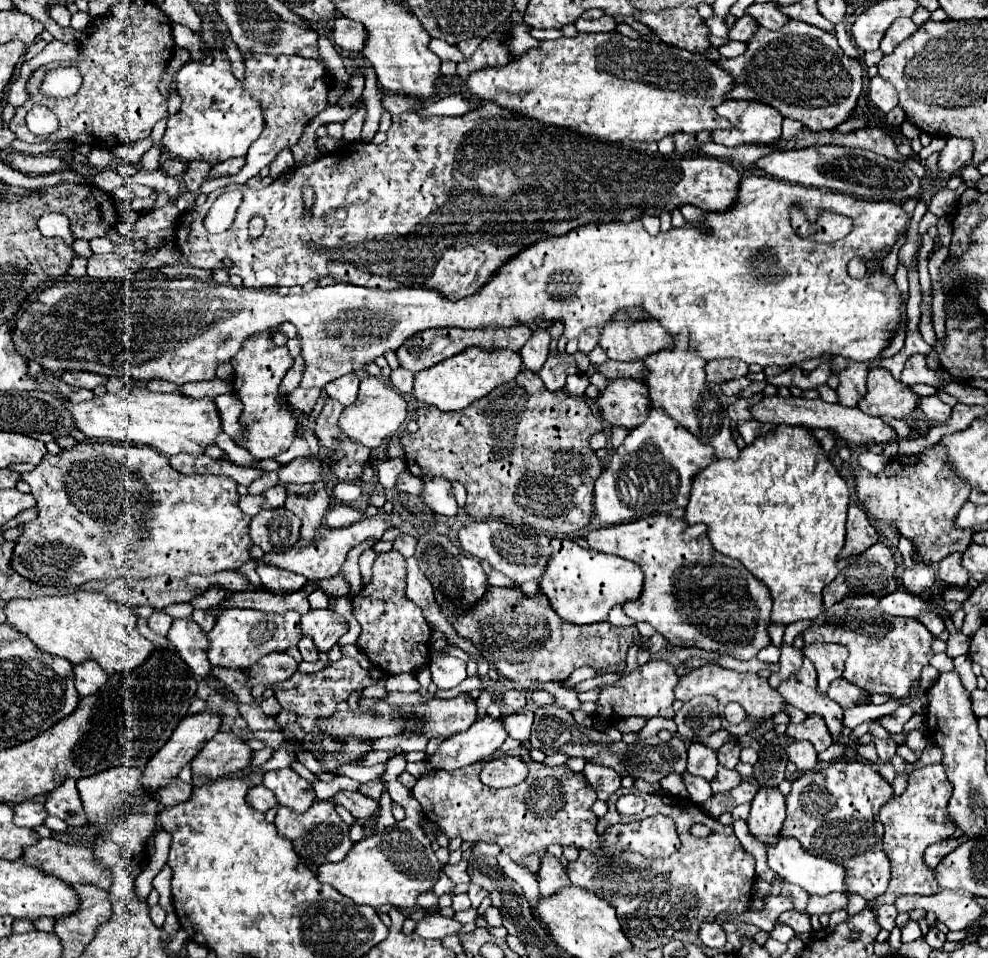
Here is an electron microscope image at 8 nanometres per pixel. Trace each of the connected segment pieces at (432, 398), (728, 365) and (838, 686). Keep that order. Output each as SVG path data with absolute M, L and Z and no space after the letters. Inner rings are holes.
M471 346L449 360L435 364L429 370L423 370L415 376L413 394L417 400L437 406L443 412L463 410L471 402L487 396L499 384L513 380L521 372L521 356L513 350L483 350L479 346Z
M709 360L707 362L707 380L709 382L715 382L715 384L721 384L721 382L727 382L727 380L733 380L733 378L741 378L741 376L747 376L749 374L749 366L745 362L739 362L739 360Z
M839 678L839 680L831 682L831 686L827 690L827 696L831 696L841 708L851 708L851 706L855 706L855 700L859 700L863 696L869 696L869 694L863 692L861 688L853 686L853 684L849 684L847 680Z

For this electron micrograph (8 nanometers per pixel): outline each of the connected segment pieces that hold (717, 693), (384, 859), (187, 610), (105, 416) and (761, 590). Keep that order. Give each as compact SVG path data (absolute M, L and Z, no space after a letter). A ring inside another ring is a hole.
M709 664L709 666L703 666L699 670L693 670L689 672L687 676L683 676L679 680L679 684L675 686L675 698L681 700L681 702L687 702L699 694L709 694L713 698L717 698L721 702L721 710L727 702L739 702L745 712L747 712L747 720L745 724L739 724L739 726L733 726L733 724L723 724L723 728L733 734L735 738L743 736L743 734L749 734L753 738L761 738L763 734L767 734L769 730L773 730L773 716L777 712L781 712L785 708L785 702L783 702L783 696L773 690L767 682L767 678L761 678L759 674L753 674L753 672L735 672L735 670L727 670L727 668L721 668L721 666L715 666L715 664ZM751 724L761 724L761 728L755 728Z
M405 752L393 756L387 762L387 772L381 776L381 780L385 782L385 788L389 790L393 802L403 804L407 818L355 842L353 848L349 850L349 854L345 856L345 860L341 860L337 864L325 862L319 866L317 880L321 884L333 886L343 896L351 898L355 904L367 904L371 908L391 904L395 908L409 910L409 908L413 908L415 898L421 892L433 888L433 884L435 884L435 878L427 876L431 870L431 864L427 860L423 860L423 864L421 864L421 858L435 858L435 852L431 850L431 840L425 836L423 828L419 826L419 822L423 818L421 806L419 806L419 802L415 802L411 792L397 782L397 776L403 770L405 770Z
M175 604L175 606L167 606L165 612L173 618L191 618L193 608L191 608L191 604Z
M123 388L117 394L105 392L103 396L79 404L67 398L61 398L61 402L73 416L75 428L79 428L87 438L145 444L169 456L179 452L203 454L203 448L215 444L215 438L221 432L221 420L211 398L195 400L181 396L179 392L155 394L145 388Z
M649 516L649 518L641 518L641 520L633 520L633 522L627 522L627 524L619 524L619 526L611 526L611 528L601 528L601 530L593 530L587 534L587 542L593 550L597 552L607 552L607 554L615 554L615 556L621 556L625 560L631 560L635 564L639 564L645 572L645 586L643 586L643 592L637 600L633 602L625 602L623 604L623 610L629 618L633 618L635 622L649 622L661 636L665 636L671 644L679 646L679 648L701 648L701 650L707 650L707 652L719 652L719 654L729 654L733 658L739 658L739 660L751 660L757 656L759 650L763 650L765 646L771 644L771 638L769 638L769 624L771 624L771 606L773 606L773 600L771 600L771 594L767 590L767 586L763 582L759 582L743 564L739 564L737 560L729 558L729 556L723 556L719 554L713 546L711 546L711 540L707 536L707 526L705 524L687 524L685 520L681 518L671 518L671 516Z

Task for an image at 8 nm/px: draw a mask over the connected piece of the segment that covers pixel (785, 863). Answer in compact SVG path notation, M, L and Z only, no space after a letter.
M779 838L777 846L767 848L767 854L769 854L769 868L773 872L777 872L783 880L801 886L809 894L827 896L831 892L847 892L843 866L839 866L831 860L825 860L825 858L819 858L819 856L807 854L795 838Z

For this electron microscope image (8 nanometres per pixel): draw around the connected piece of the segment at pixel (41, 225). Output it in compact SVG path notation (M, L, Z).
M49 213L43 215L37 221L37 226L44 236L59 236L67 245L71 246L74 242L74 238L70 229L66 228L69 223L64 222L69 222L66 216L57 213Z

